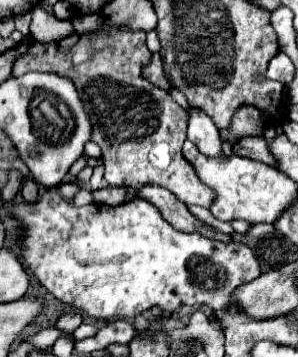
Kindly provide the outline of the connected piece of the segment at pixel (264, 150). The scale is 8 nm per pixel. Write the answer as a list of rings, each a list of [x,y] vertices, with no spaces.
[[[256,135],[256,137],[242,137],[238,141],[238,145],[234,149],[240,149],[242,157],[250,157],[250,159],[258,159],[258,161],[266,161],[268,165],[276,165],[274,155],[270,153],[266,139]]]

